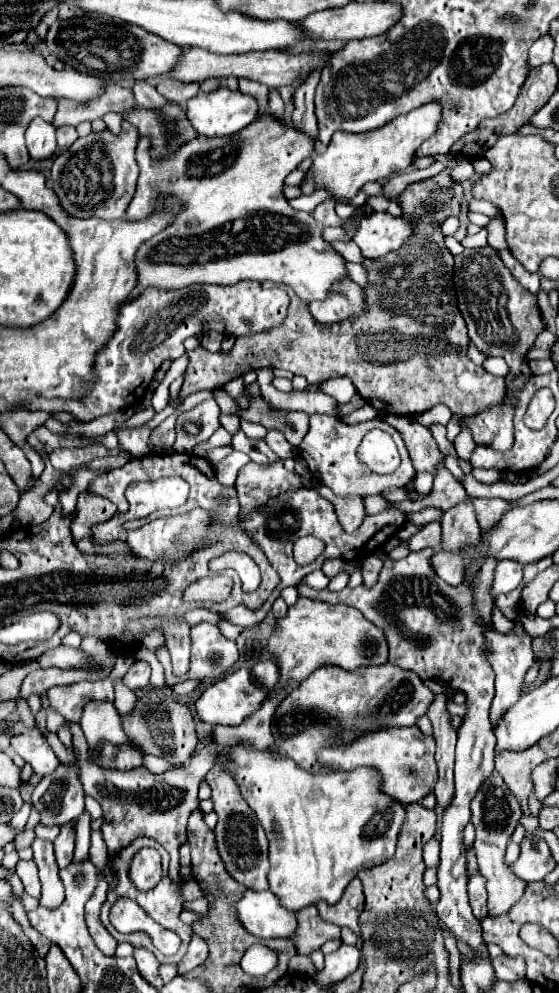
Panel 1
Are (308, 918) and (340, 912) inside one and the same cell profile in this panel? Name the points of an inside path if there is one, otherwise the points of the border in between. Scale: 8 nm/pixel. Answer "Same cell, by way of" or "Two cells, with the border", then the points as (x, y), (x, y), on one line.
Two cells, with the border (316, 906), (317, 911), (319, 912), (319, 917), (322, 917), (323, 921), (328, 921), (329, 923), (337, 925), (337, 927), (341, 928)

